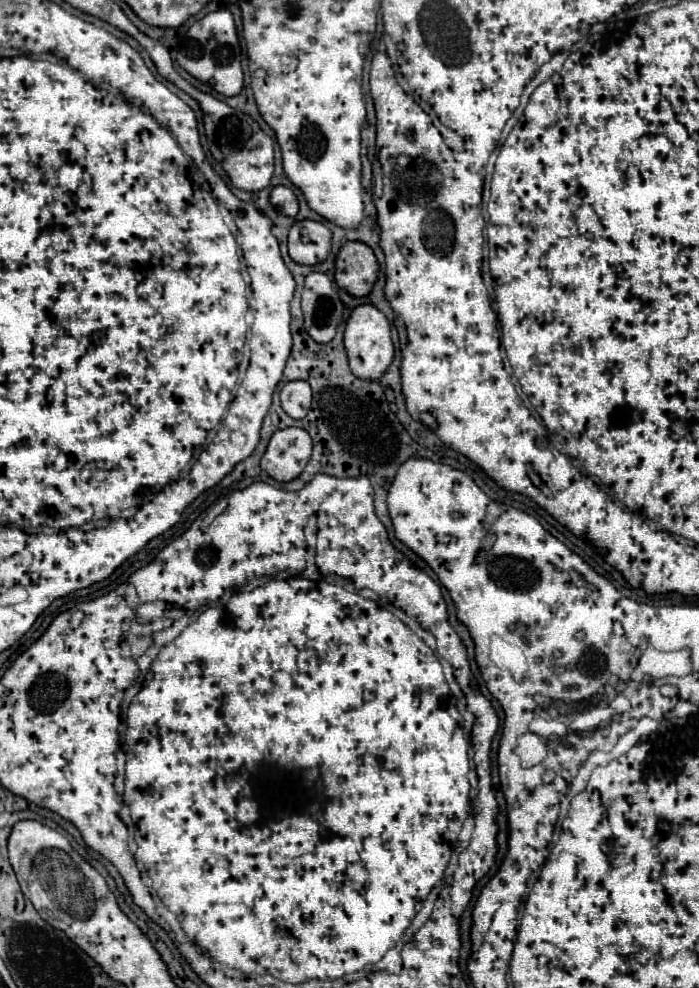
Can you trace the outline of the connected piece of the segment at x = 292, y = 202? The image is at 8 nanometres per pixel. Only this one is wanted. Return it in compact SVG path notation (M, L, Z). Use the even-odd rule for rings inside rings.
M283 185L273 187L269 201L271 201L271 205L275 207L275 211L279 211L279 213L283 213L283 215L295 217L297 211L299 211L297 197L295 197L295 193L293 193L289 187L283 187Z

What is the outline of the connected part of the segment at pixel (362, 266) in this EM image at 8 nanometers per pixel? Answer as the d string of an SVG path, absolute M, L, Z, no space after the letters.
M347 241L335 261L335 281L353 297L371 293L379 275L379 263L371 247L359 241Z

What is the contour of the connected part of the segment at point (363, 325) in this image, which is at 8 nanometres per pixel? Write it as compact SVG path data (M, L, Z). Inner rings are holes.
M359 305L351 313L347 327L345 327L345 351L349 357L349 367L359 379L367 381L379 381L381 375L387 371L387 367L393 361L395 347L391 341L389 321L387 317L373 305Z

